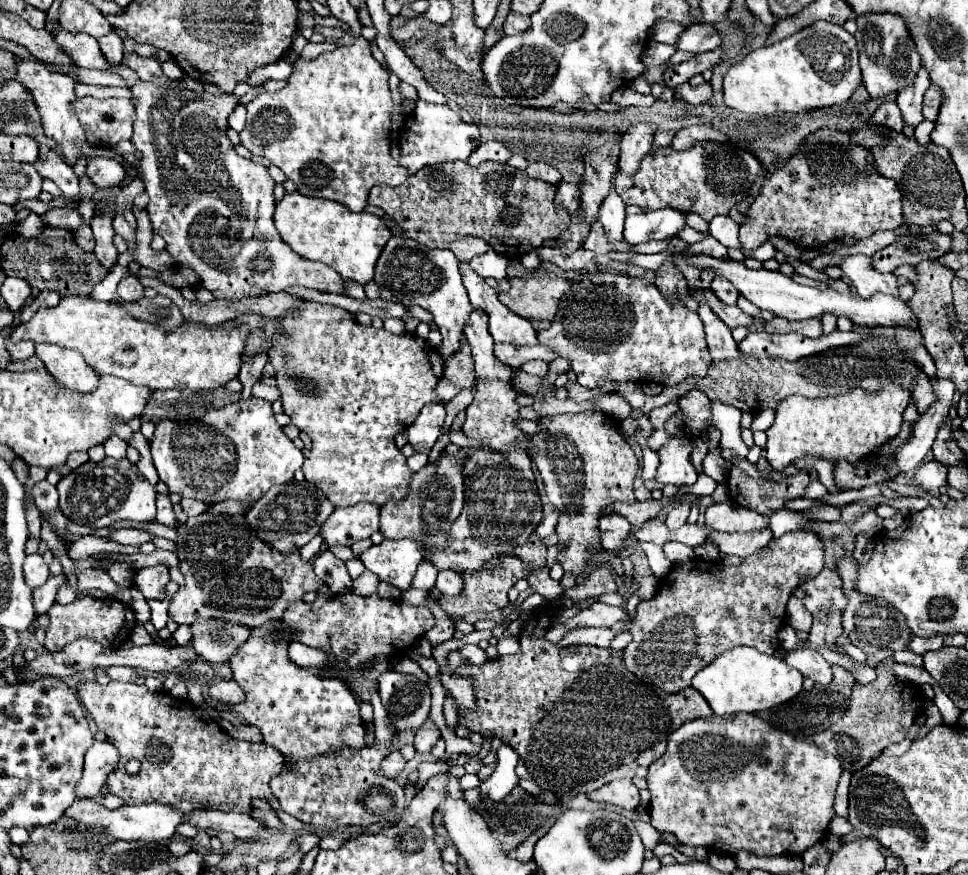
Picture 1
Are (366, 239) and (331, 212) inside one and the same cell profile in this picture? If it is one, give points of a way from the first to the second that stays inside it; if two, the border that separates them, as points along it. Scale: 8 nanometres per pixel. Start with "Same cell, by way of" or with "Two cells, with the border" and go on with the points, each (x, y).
Same cell, by way of (347, 232)

